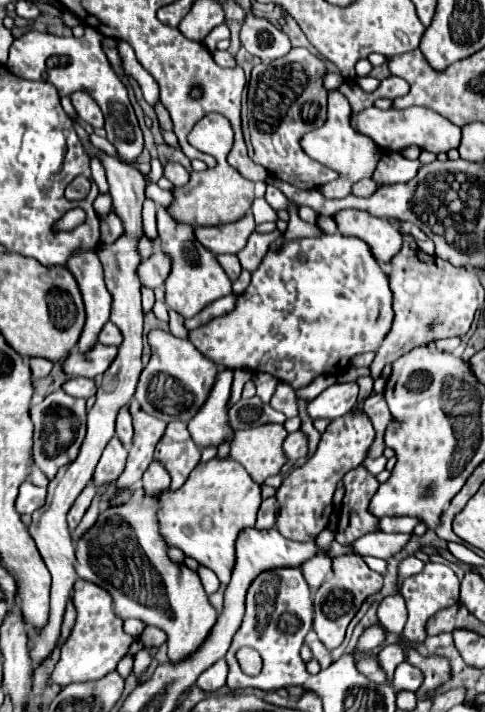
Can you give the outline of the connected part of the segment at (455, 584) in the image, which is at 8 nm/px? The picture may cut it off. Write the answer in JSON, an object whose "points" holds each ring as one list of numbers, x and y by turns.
{"points":[[428,562,420,574,404,580,402,596,404,596,406,608,408,608,408,622,406,622,406,628,404,628,402,634,412,642,424,642,426,640,426,628,424,626,426,626,428,618,432,614,436,614,438,610,458,602,458,598,460,598,460,580,456,578,456,574,452,572,450,566]]}

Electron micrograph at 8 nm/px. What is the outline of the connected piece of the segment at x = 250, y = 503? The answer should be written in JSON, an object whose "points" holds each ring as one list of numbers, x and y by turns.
{"points":[[216,456,208,462,200,462,190,472,186,484,176,492,164,492,164,496,160,496,160,502,162,502,162,508,158,512,158,520,160,520,160,530,164,532,164,538,168,540,168,544,182,548,184,554,196,558,200,564,214,570,214,574,222,584,228,584,232,576,234,560,236,560,238,534,246,528,254,528,256,524,256,514,262,502,260,484,256,484,248,476,248,472,240,464,236,464,236,460]]}

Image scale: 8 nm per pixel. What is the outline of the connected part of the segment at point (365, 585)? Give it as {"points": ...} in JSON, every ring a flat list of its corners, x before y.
{"points":[[340,556,338,560,332,560,332,576,316,590,314,602,314,632,328,650,334,650,342,644,352,616,360,610,362,602,380,588,382,576,370,570,360,556]]}

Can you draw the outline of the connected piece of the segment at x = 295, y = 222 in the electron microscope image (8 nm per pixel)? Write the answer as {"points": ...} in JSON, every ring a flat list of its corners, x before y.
{"points":[[290,200,288,202,288,230,284,234,284,238,300,238,300,236,319,236,323,231,316,224,308,224,304,220,300,220,298,216,298,206]]}

